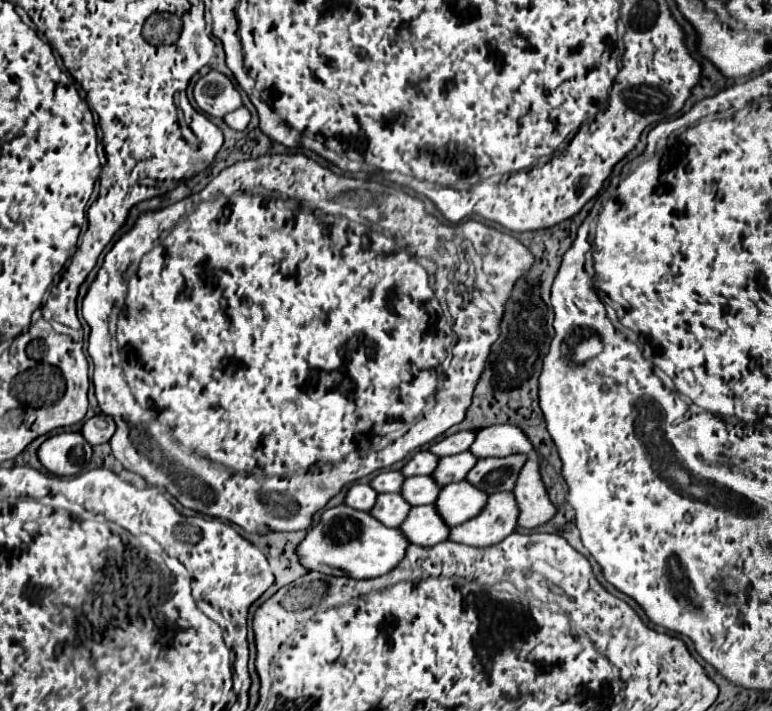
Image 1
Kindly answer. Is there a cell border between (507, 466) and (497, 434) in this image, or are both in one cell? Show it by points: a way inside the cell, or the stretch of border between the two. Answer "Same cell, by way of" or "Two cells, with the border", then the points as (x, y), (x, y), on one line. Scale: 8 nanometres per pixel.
Two cells, with the border (477, 460), (492, 457), (509, 457), (510, 455), (517, 454), (524, 454), (527, 456)

